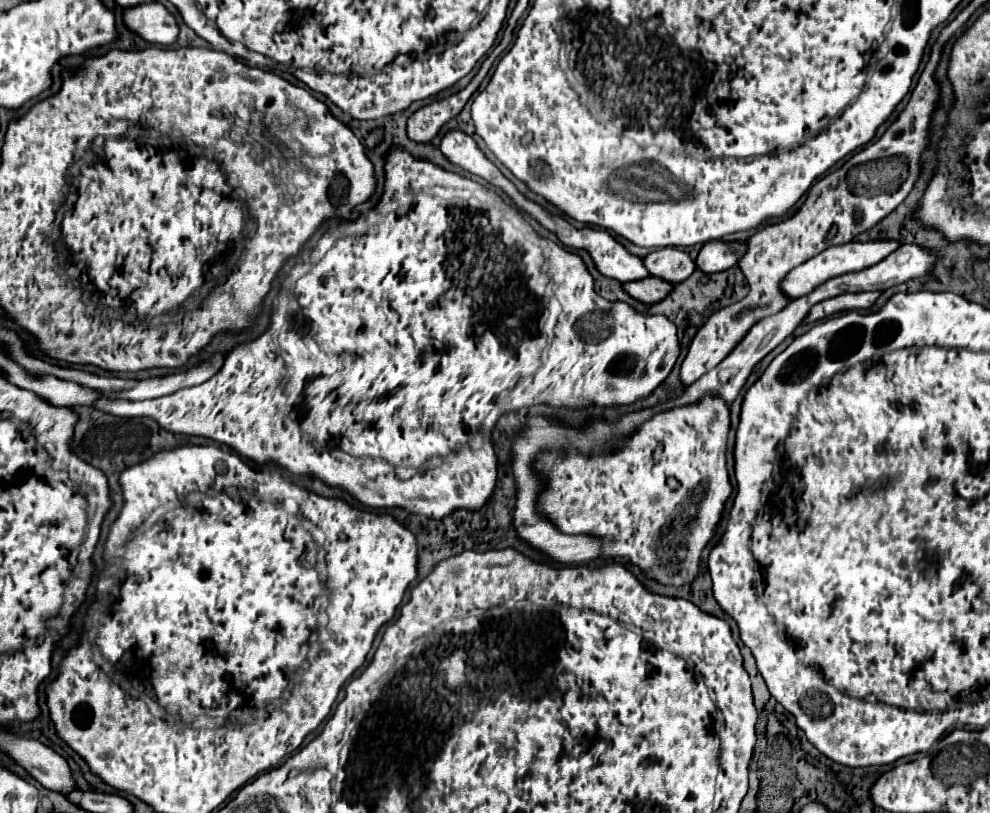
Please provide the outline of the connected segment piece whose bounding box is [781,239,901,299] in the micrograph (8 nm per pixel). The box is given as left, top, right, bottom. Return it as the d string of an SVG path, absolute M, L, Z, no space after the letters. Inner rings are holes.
M879 239L879 241L851 241L851 243L845 243L845 245L837 245L837 247L829 247L825 249L823 253L815 255L813 259L805 261L801 267L795 267L781 283L781 289L785 295L797 299L797 297L803 297L807 293L811 293L815 287L819 287L821 283L825 283L827 279L833 279L833 277L839 277L839 275L845 275L845 273L855 273L855 271L863 271L875 263L879 263L881 259L885 259L889 253L897 251L901 247L899 241L895 239Z

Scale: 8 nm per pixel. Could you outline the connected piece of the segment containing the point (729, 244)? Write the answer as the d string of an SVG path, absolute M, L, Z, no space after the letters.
M713 239L701 247L695 263L703 273L705 271L717 273L717 271L725 271L729 267L735 267L741 261L741 255L745 255L745 251L747 251L747 243L743 243L743 241Z

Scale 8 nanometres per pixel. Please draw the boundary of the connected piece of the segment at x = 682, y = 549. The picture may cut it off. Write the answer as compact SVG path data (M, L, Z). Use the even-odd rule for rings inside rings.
M705 397L697 405L677 407L655 415L611 455L593 459L577 455L577 451L569 451L563 457L557 453L541 455L535 467L547 475L549 483L539 509L563 533L589 533L601 537L605 557L629 557L631 563L645 569L651 579L675 587L687 585L697 575L701 551L713 537L723 505L731 495L725 467L727 433L729 407L723 399Z

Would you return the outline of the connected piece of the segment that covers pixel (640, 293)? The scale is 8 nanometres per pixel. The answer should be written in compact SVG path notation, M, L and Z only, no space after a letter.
M647 277L641 281L623 283L623 289L633 299L639 299L647 305L653 305L653 303L659 303L661 299L665 299L669 295L669 291L673 289L673 283L665 283L663 279L657 279L657 277Z

